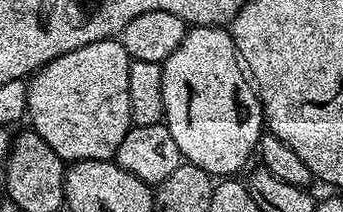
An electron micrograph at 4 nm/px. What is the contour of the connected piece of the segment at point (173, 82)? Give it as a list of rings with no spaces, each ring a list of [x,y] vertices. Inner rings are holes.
[[[192,26],[181,45],[173,49],[173,53],[162,65],[163,117],[169,133],[173,133],[173,141],[177,141],[180,156],[186,162],[205,169],[212,177],[231,177],[239,173],[235,171],[241,170],[256,154],[259,136],[264,134],[265,124],[263,106],[259,103],[252,80],[241,66],[230,30]]]

